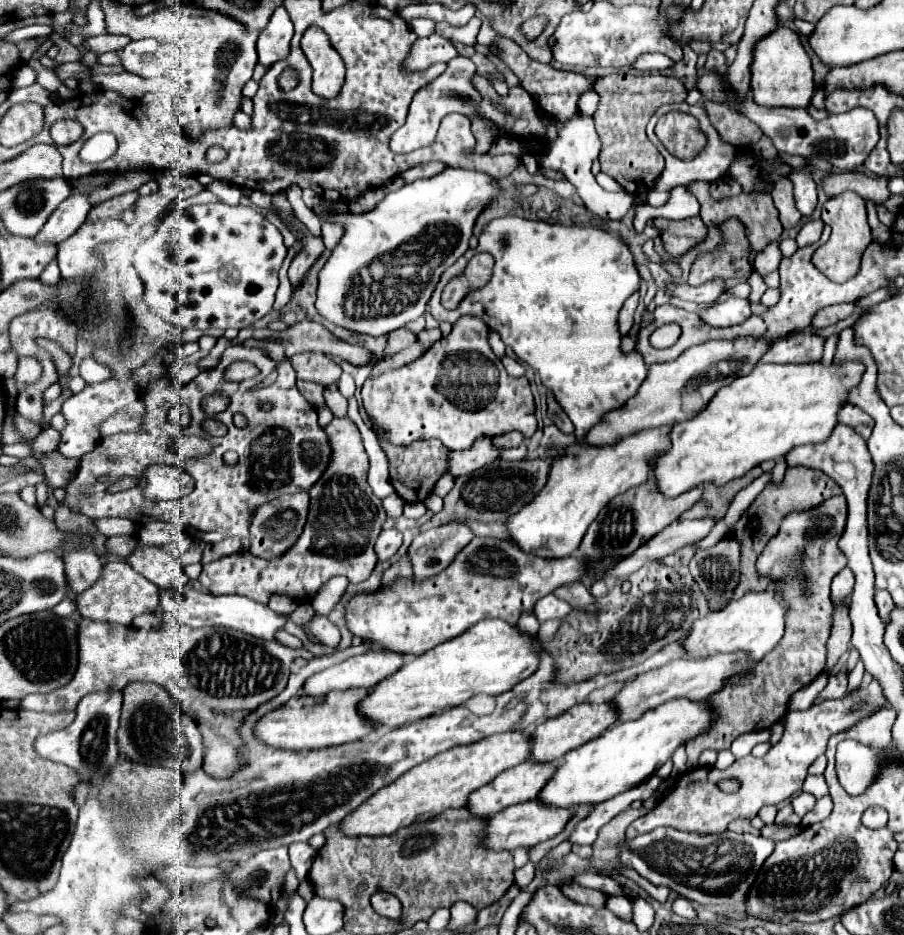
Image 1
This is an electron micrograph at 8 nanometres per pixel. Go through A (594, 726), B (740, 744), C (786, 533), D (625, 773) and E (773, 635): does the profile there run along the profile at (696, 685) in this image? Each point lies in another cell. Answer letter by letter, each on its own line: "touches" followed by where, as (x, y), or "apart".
A: touches (615, 711)
B: apart
C: touches (727, 680)
D: touches (660, 704)
E: touches (723, 653)

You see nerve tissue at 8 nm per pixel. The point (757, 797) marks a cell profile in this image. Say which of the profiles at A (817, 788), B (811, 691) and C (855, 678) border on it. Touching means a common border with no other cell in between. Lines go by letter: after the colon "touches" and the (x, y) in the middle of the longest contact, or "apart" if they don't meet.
A: touches (803, 782)
B: touches (800, 709)
C: touches (856, 690)

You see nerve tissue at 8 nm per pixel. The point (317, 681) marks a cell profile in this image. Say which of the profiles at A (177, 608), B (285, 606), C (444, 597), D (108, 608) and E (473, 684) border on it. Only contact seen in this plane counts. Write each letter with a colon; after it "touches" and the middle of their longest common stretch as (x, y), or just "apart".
A: apart
B: apart
C: touches (391, 650)
D: apart
E: touches (386, 677)

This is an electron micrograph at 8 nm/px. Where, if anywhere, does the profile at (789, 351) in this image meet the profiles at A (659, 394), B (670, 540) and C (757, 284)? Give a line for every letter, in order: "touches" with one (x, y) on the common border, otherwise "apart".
A: touches (764, 353)
B: apart
C: apart

